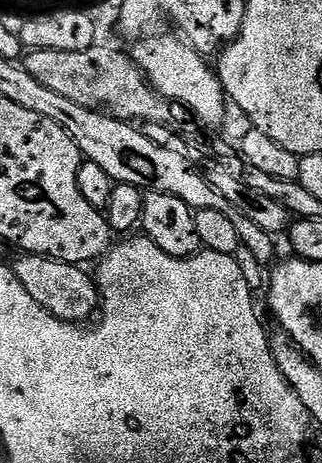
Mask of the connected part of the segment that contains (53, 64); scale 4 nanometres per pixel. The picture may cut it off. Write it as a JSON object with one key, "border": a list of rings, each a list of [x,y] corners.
{"border":[[[97,43],[89,51],[49,51],[48,49],[32,49],[22,58],[23,68],[37,79],[44,87],[57,91],[72,103],[81,103],[81,107],[89,107],[93,111],[103,113],[107,117],[116,117],[119,121],[128,123],[146,123],[152,121],[158,125],[167,125],[174,119],[176,110],[172,102],[162,97],[147,81],[147,76],[135,66],[135,60],[126,52],[119,49],[110,49],[103,43]]]}

